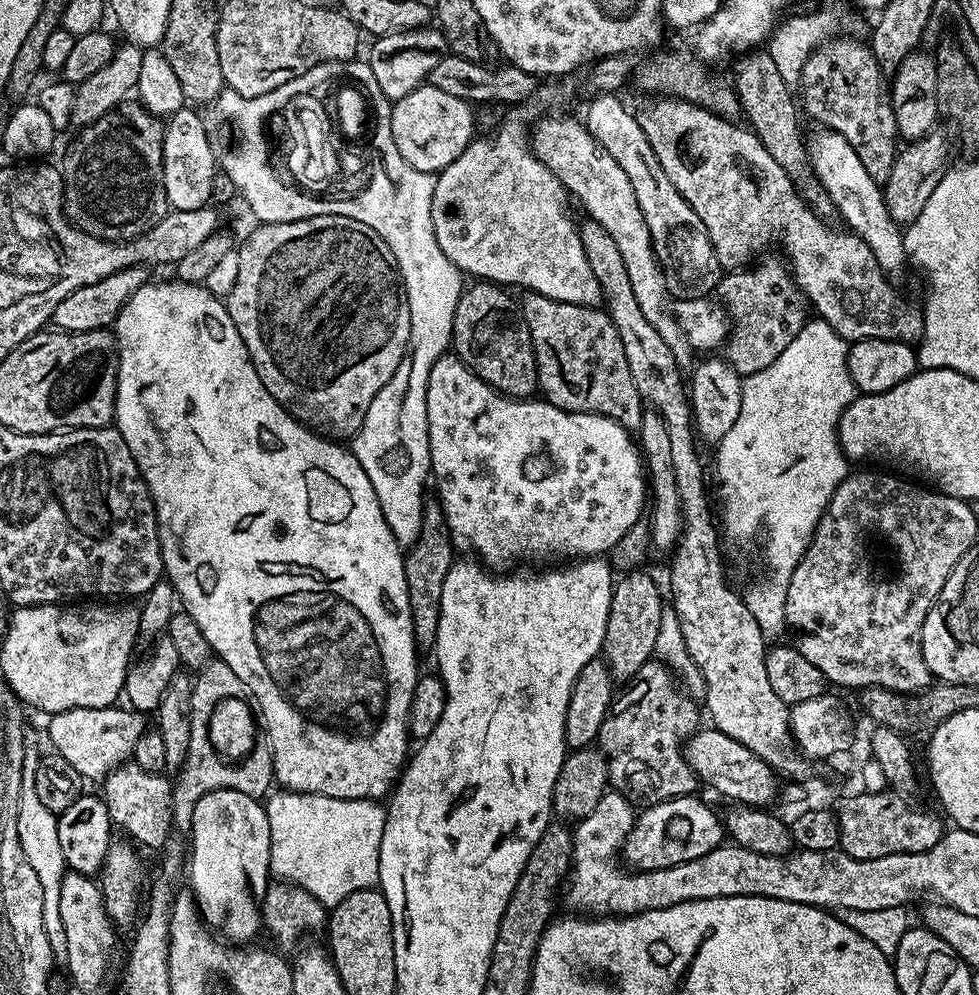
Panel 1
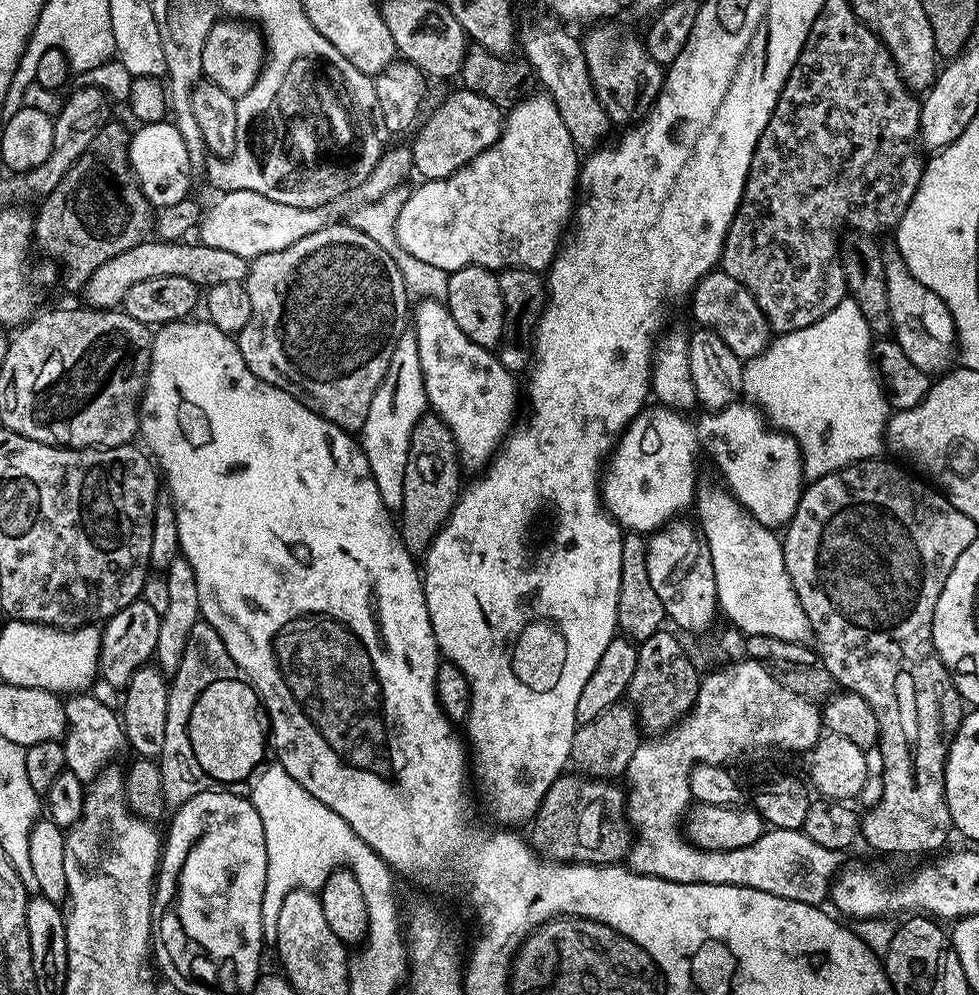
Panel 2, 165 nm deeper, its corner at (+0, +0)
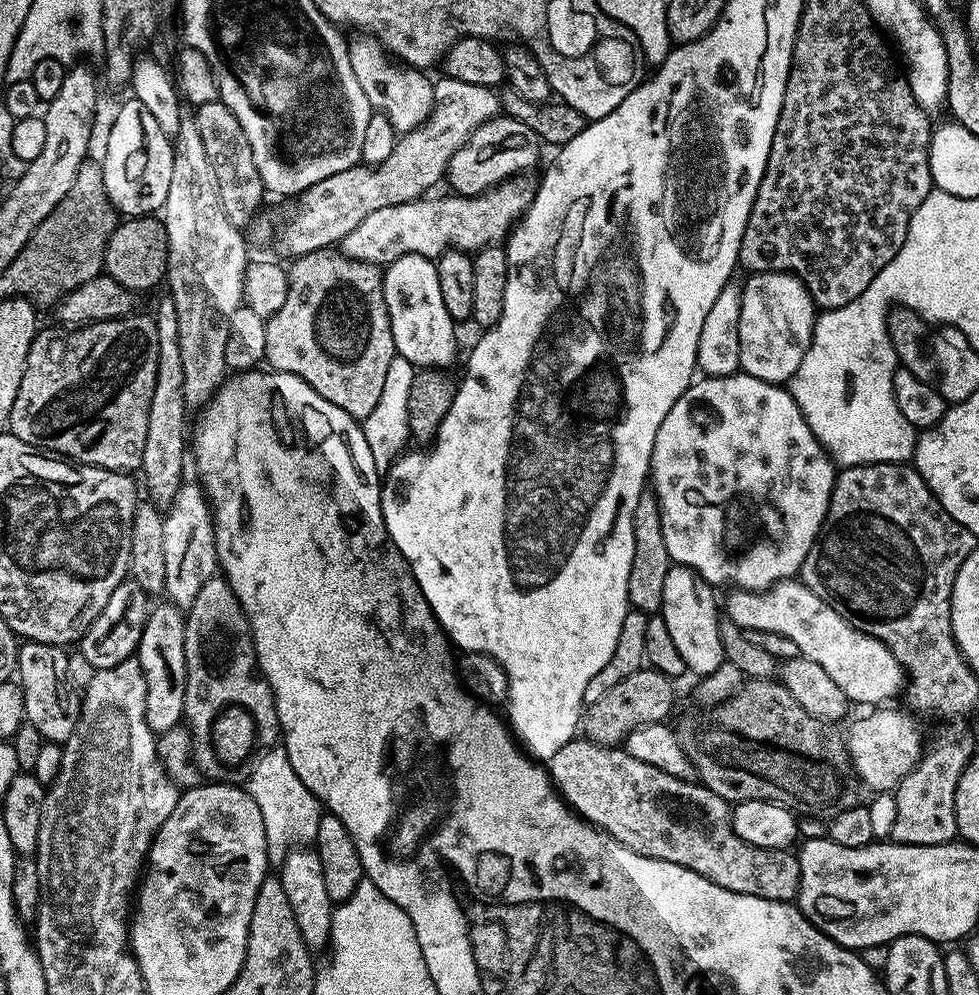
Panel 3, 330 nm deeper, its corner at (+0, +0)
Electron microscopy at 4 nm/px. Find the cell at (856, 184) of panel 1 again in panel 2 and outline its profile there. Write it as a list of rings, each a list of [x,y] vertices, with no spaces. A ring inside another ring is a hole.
[[[895,247],[884,248],[884,265],[892,330],[898,346],[902,346],[906,358],[910,358],[910,362],[914,362],[918,370],[929,374],[948,372],[957,359],[957,333],[955,319],[951,317],[948,309],[949,301],[944,300],[934,290],[922,286],[922,282],[914,278]]]

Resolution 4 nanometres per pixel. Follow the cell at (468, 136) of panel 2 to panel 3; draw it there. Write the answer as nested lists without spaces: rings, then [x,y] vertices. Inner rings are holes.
[[[498,115],[485,124],[480,124],[470,134],[470,138],[450,158],[446,173],[446,184],[458,196],[480,196],[491,188],[498,188],[505,180],[528,174],[540,160],[542,141],[530,130],[530,126],[522,126],[514,118]]]

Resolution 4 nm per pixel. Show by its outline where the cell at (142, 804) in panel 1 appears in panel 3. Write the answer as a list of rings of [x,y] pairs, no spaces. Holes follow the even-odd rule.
[[[28,642],[18,652],[18,683],[24,695],[24,719],[44,736],[45,741],[58,745],[70,738],[80,717],[81,697],[66,679],[68,658],[69,653],[59,644]]]

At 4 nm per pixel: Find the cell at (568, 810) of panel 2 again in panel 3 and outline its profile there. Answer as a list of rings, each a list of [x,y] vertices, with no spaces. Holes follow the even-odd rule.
[[[577,738],[566,742],[566,746],[562,746],[562,750],[558,750],[558,754],[554,754],[554,758],[550,758],[546,762],[546,767],[548,775],[552,778],[553,789],[581,820],[586,821],[588,824],[593,824],[595,828],[602,829],[606,835],[614,837],[622,846],[634,850],[634,854],[642,854],[646,858],[658,858],[662,862],[674,862],[678,866],[694,870],[694,874],[702,874],[702,878],[706,878],[726,890],[734,890],[734,894],[750,894],[754,898],[795,901],[800,889],[799,855],[787,848],[763,848],[762,846],[750,846],[750,842],[742,842],[742,838],[738,838],[738,834],[734,834],[732,808],[729,801],[722,799],[718,794],[714,794],[710,789],[705,788],[703,784],[693,782],[692,780],[679,780],[662,770],[658,770],[654,766],[650,766],[646,762],[638,762],[638,758],[631,756],[623,747],[596,744],[587,738]]]

